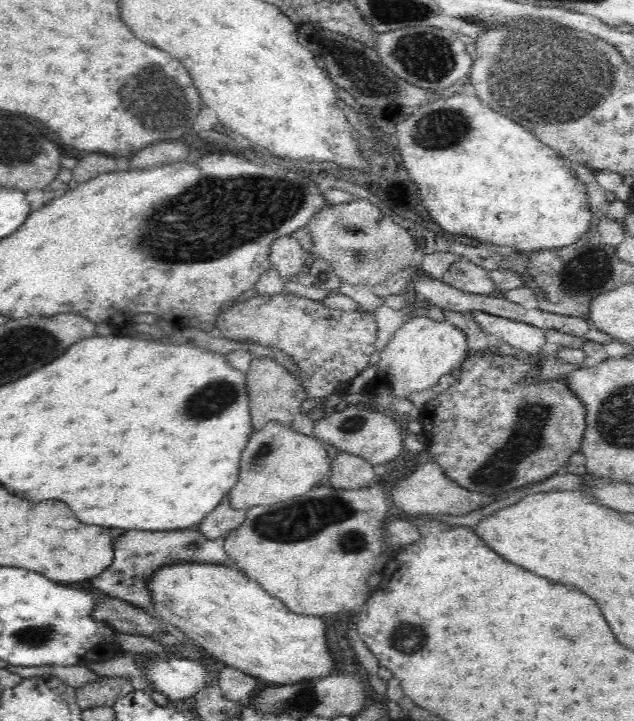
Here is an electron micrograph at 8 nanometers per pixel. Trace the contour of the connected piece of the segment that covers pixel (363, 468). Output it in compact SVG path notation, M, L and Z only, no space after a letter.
M340 451L331 462L330 486L336 489L356 489L374 484L374 466L360 455Z

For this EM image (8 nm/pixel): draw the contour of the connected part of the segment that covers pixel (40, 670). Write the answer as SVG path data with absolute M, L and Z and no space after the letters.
M7 664L2 669L14 672L14 674L18 674L21 678L32 678L32 676L46 676L46 678L50 678L50 676L56 676L56 678L60 678L62 682L73 688L80 688L80 686L100 678L100 674L92 671L87 666L79 665L44 664L42 666L21 666L17 664L14 666Z

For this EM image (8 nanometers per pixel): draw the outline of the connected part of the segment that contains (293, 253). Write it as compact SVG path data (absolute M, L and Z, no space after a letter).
M292 235L280 236L272 243L270 250L270 264L276 267L280 274L287 278L294 278L301 272L306 260L311 260L311 253L304 249L300 239Z

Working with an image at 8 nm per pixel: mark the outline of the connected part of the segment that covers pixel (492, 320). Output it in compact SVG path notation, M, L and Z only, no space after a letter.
M488 311L470 312L480 323L480 327L490 335L498 337L503 343L510 344L521 354L538 353L544 346L545 329L532 326L532 323L520 322L518 319L502 318L500 315L488 314Z

